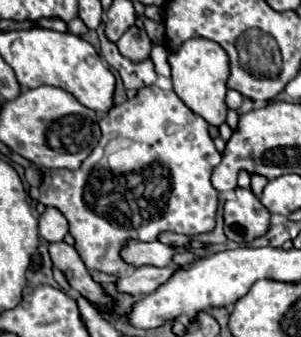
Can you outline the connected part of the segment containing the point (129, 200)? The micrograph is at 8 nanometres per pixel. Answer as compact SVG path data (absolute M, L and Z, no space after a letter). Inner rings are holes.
M145 86L141 90L137 90L137 94L129 100L125 100L123 104L117 104L113 106L99 122L101 126L101 142L99 146L87 156L87 160L81 164L79 170L43 170L43 180L41 180L41 186L39 186L39 202L45 204L45 206L51 206L51 208L57 208L67 220L69 220L69 232L71 236L75 238L75 250L79 252L81 260L85 262L85 266L89 270L101 270L101 272L107 272L107 274L127 274L131 268L121 260L119 256L119 248L123 246L123 242L127 238L135 238L135 240L143 240L143 242L153 242L157 240L159 232L177 232L177 234L185 234L185 236L195 236L195 234L201 234L201 232L209 232L213 230L215 226L215 214L217 214L217 190L211 186L211 172L213 168L221 162L221 154L217 152L213 140L209 138L209 132L207 132L207 122L197 116L191 108L185 106L185 102L173 92L173 90L161 90L157 86ZM193 134L193 140L187 140L187 136Z

